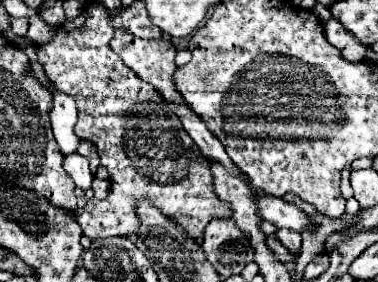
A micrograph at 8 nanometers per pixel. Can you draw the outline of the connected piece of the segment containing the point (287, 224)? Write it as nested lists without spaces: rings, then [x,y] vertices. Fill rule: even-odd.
[[[251,189],[251,193],[259,205],[259,215],[265,221],[273,223],[275,227],[285,227],[285,229],[291,229],[297,233],[313,231],[315,223],[297,205],[287,203],[281,197],[263,197],[263,193],[259,193],[259,189]]]

